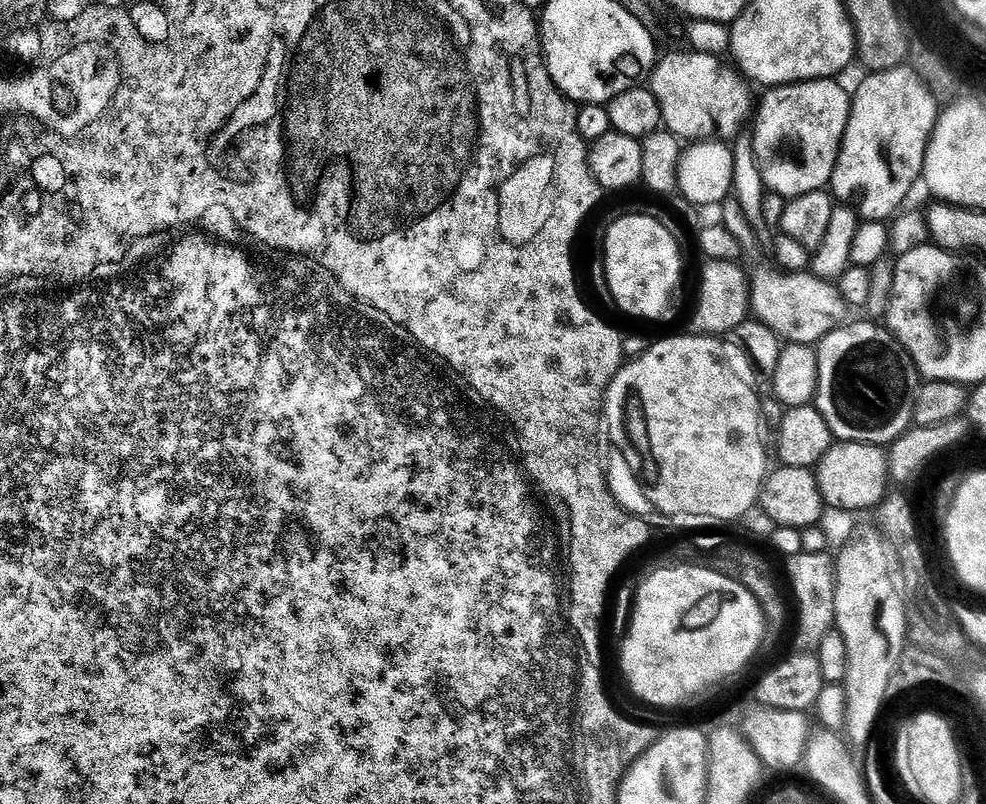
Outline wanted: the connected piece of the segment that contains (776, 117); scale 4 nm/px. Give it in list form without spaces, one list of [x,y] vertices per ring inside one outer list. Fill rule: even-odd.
[[[829,78],[827,80],[801,80],[794,84],[782,84],[779,86],[772,86],[767,89],[768,92],[764,97],[759,97],[758,111],[754,116],[754,124],[756,120],[756,133],[750,136],[752,141],[752,149],[756,152],[756,160],[760,163],[760,173],[764,179],[765,189],[769,193],[777,192],[778,195],[784,196],[783,198],[793,198],[802,195],[806,195],[812,191],[818,191],[820,189],[827,189],[832,179],[833,172],[836,171],[836,159],[840,153],[840,143],[844,141],[844,131],[848,125],[848,115],[852,109],[852,96],[843,88],[842,85],[836,84],[835,79]]]

